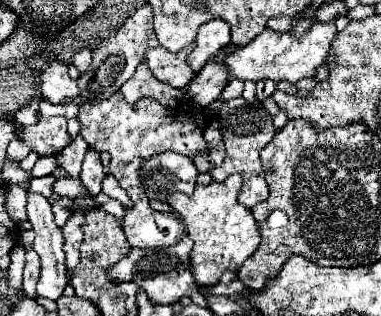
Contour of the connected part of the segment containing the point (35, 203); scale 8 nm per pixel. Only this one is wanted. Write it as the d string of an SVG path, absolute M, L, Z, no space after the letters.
M28 194L28 220L32 224L32 230L36 232L36 240L34 240L34 250L36 254L40 256L40 280L36 284L36 292L38 296L44 296L44 298L50 298L50 300L58 300L62 296L62 290L64 286L68 284L68 276L66 276L66 260L64 260L64 236L62 236L62 230L56 226L54 222L54 214L52 214L52 206L50 202L40 196L40 194Z

